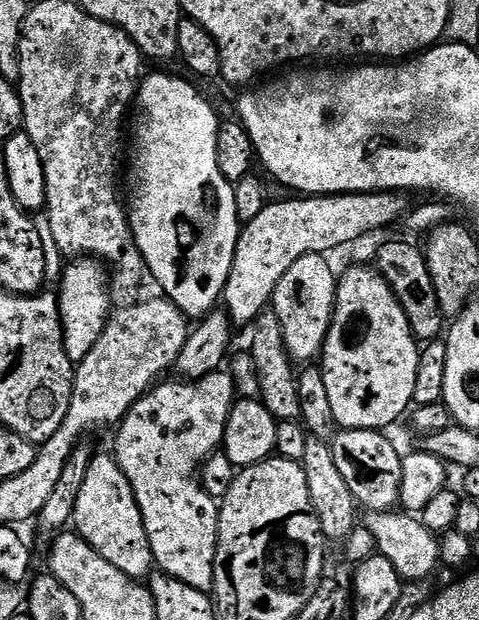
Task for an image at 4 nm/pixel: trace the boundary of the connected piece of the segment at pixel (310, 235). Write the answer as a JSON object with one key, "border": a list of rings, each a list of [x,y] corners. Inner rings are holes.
{"border":[[[402,192],[398,193],[340,193],[338,195],[303,195],[299,201],[275,201],[267,203],[264,210],[251,222],[242,226],[239,242],[235,248],[233,267],[229,271],[227,286],[221,298],[225,312],[231,316],[236,326],[250,326],[272,304],[277,283],[281,283],[281,275],[310,253],[330,254],[330,249],[339,249],[342,245],[351,245],[362,239],[366,233],[375,233],[386,225],[404,220],[409,204]]]}

